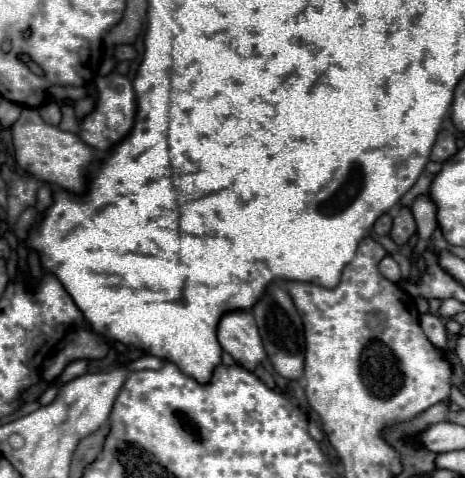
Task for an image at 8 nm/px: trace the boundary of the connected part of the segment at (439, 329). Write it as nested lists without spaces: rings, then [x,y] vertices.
[[[422,314],[420,316],[420,326],[426,334],[426,338],[438,348],[438,350],[448,350],[448,334],[442,324],[442,320],[434,314]]]

